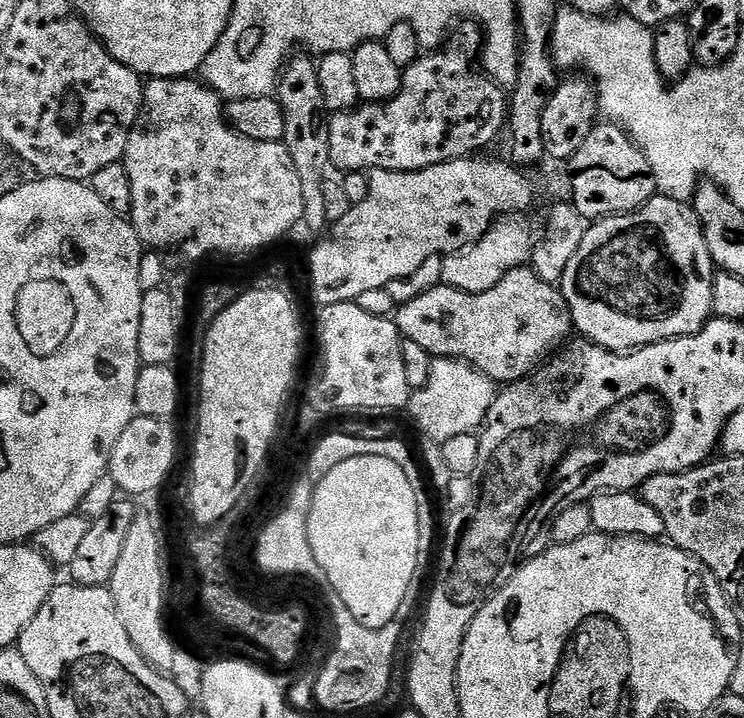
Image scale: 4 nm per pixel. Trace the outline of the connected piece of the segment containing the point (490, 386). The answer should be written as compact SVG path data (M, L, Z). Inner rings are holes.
M433 359L430 366L430 378L426 386L415 389L408 401L407 411L412 412L412 420L420 427L425 441L441 445L446 438L455 438L457 434L479 433L488 418L490 406L496 400L498 385L486 374L478 371L473 364L465 360Z

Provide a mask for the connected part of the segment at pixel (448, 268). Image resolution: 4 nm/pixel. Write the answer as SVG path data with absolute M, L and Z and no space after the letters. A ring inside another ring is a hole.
M520 214L502 216L477 244L445 256L442 266L443 283L454 290L482 294L493 286L498 286L498 282L502 282L502 278L510 274L510 270L525 267L532 258L534 232L532 236L532 228L524 219Z

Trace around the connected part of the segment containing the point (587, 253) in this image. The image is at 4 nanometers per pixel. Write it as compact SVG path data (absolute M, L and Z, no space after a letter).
M657 194L633 212L626 212L623 216L605 216L603 220L595 221L589 226L586 230L586 238L582 238L582 246L578 246L570 266L566 266L566 274L560 279L558 287L564 293L568 303L573 329L583 339L594 342L611 352L630 352L638 348L645 348L647 344L657 344L663 340L673 340L679 336L689 336L695 332L701 332L712 316L713 275L714 265L710 258L710 250L706 250L704 231L691 203Z

